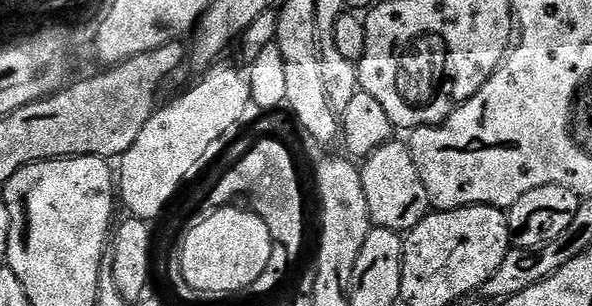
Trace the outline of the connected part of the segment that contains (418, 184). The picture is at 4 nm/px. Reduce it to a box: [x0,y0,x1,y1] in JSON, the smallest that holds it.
[361,139,432,235]

